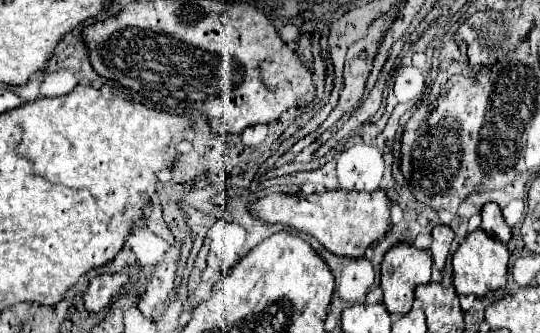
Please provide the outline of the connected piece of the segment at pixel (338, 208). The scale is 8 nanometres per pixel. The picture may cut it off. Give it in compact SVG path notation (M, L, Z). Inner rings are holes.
M383 189L373 193L355 193L355 191L327 191L323 195L281 195L271 193L267 197L261 197L251 211L267 223L283 223L291 225L299 231L305 231L313 237L317 237L331 253L341 257L353 257L361 259L365 255L365 249L369 249L373 243L381 241L385 233L389 231L389 199Z

